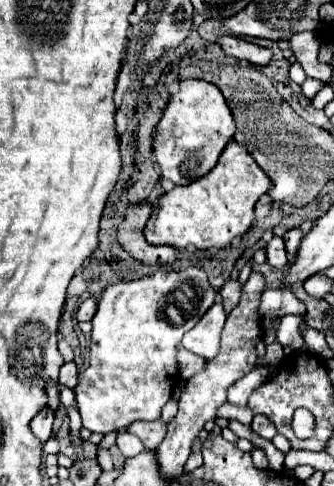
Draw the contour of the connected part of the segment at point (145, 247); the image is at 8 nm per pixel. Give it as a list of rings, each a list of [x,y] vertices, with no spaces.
[[[138,201],[138,203],[130,203],[126,213],[124,213],[124,221],[118,225],[116,237],[118,243],[138,261],[146,263],[146,265],[154,265],[154,263],[174,263],[176,259],[176,249],[168,247],[168,245],[150,245],[144,239],[144,225],[148,221],[152,213],[152,207],[148,201]]]

